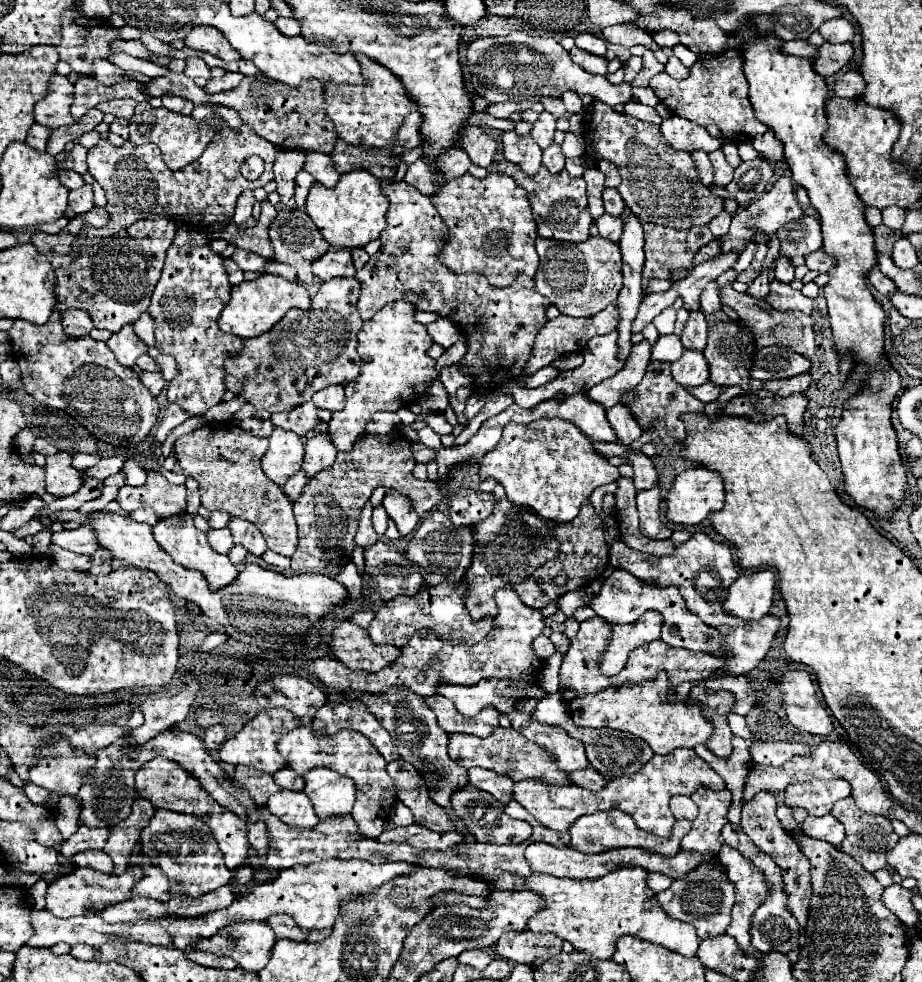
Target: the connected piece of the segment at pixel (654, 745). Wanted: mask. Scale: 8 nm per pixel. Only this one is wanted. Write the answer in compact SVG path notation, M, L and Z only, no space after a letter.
M658 674L656 680L646 680L642 686L618 686L598 694L588 694L578 700L570 700L570 714L576 726L588 728L614 728L620 732L644 738L654 754L670 754L676 748L694 748L708 742L712 724L702 716L702 708L692 702L690 696L678 700L676 694L668 696L668 678Z

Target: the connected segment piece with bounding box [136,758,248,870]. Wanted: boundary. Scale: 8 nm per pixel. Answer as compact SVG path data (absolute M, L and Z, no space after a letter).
M154 758L150 762L144 764L142 770L136 772L136 792L140 798L150 800L156 808L164 808L164 810L172 810L172 812L180 812L180 814L194 814L198 816L202 822L206 822L206 826L210 828L214 840L218 842L220 852L224 854L226 866L230 870L234 870L236 866L240 866L246 858L248 852L248 830L246 830L246 822L236 816L234 812L230 812L228 808L220 806L202 786L196 778L188 776L182 766L178 762L172 762L168 758Z

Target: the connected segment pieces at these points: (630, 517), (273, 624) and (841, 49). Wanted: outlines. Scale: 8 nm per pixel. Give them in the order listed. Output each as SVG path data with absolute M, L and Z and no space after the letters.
M620 478L616 484L618 484L618 490L614 494L616 496L614 516L616 516L622 540L632 550L638 550L642 554L650 554L658 558L666 554L674 554L672 540L648 540L640 534L634 482L630 478Z
M92 512L92 516L88 518L88 526L96 534L98 546L110 552L112 562L118 560L120 566L152 570L162 582L170 586L170 590L178 598L194 602L206 618L224 626L230 638L264 650L298 648L300 654L310 660L334 656L330 648L330 632L320 628L320 620L326 618L336 606L350 600L348 590L334 578L322 574L300 574L290 578L270 570L262 570L256 564L246 564L246 570L242 570L230 586L212 592L200 572L178 566L170 558L170 554L160 548L148 524L140 524L132 518L110 512Z
M826 42L820 46L820 54L814 60L814 68L822 76L832 76L832 74L840 72L846 64L850 64L852 58L854 58L852 44L830 44L830 42Z

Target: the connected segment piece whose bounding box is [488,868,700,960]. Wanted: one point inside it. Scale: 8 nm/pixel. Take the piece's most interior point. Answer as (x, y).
(590, 914)

